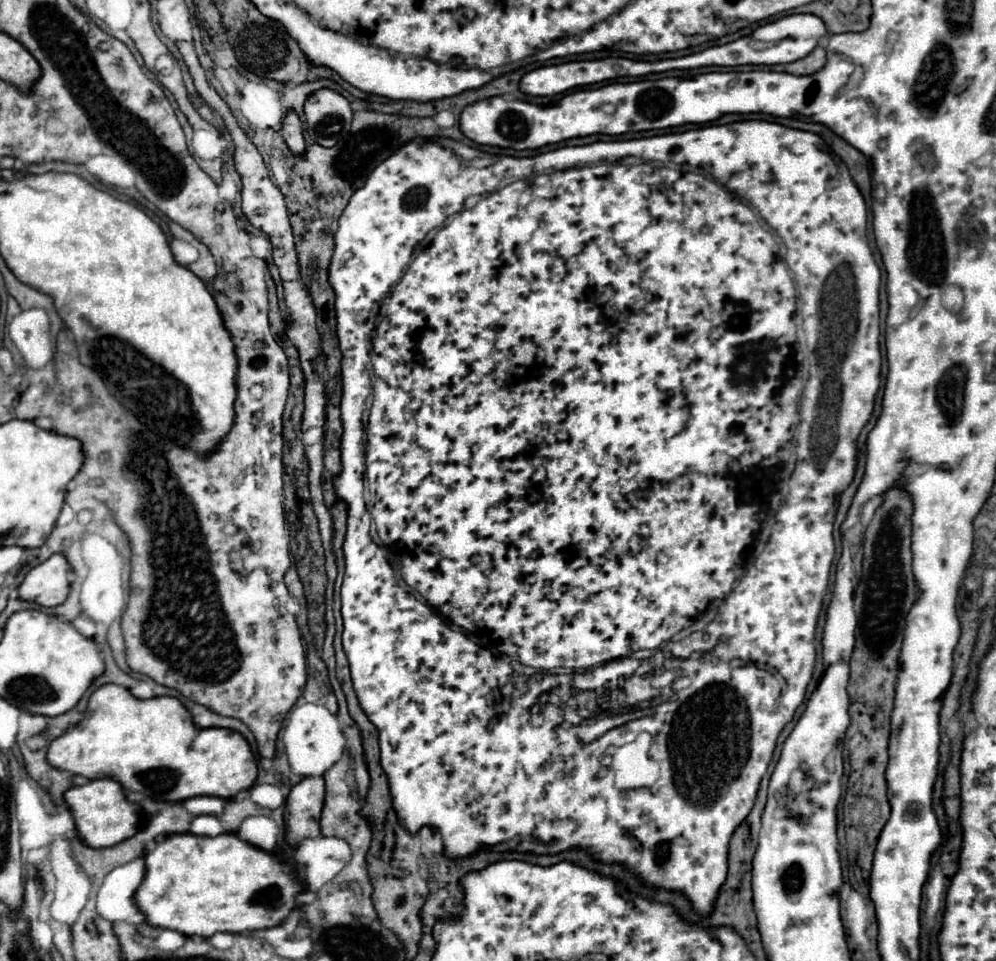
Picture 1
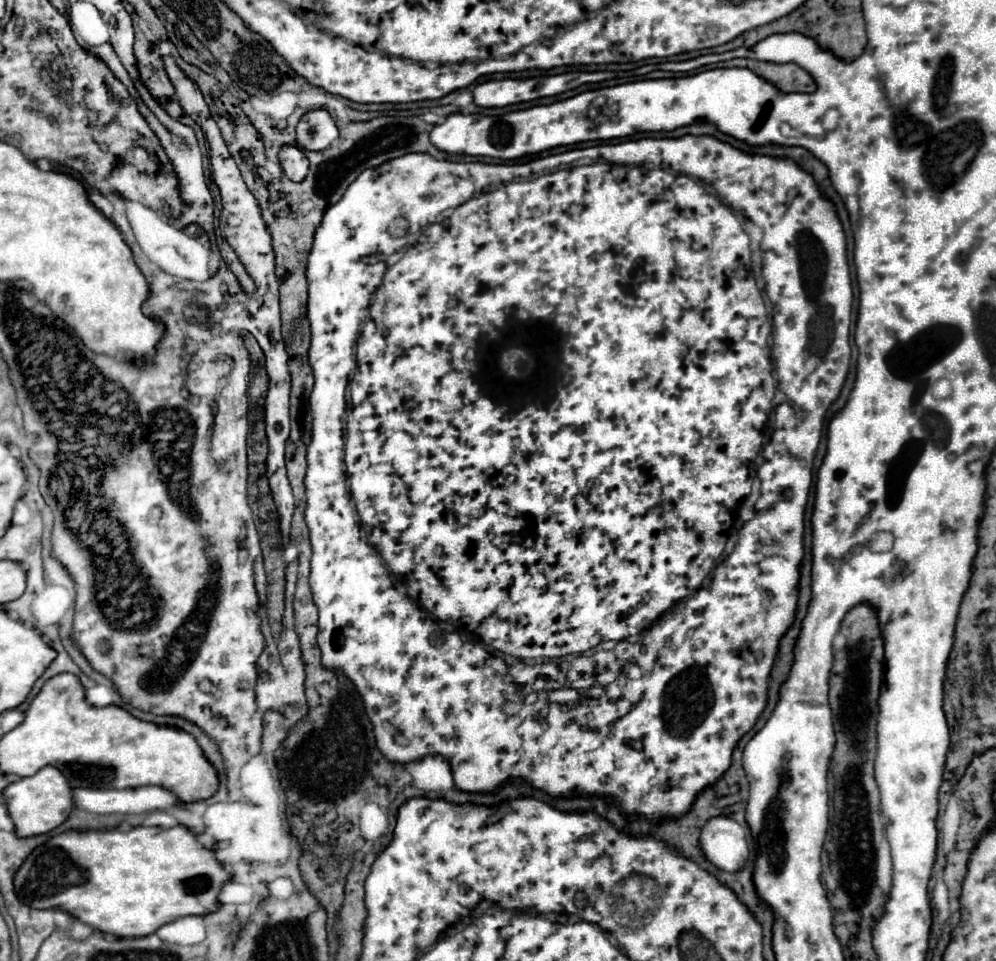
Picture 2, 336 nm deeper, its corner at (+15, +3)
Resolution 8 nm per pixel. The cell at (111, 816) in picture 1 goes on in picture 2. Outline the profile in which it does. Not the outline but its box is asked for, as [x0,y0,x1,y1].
[4,766,74,836]

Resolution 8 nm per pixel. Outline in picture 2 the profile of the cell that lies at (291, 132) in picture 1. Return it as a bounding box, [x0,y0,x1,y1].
[278,144,308,182]

